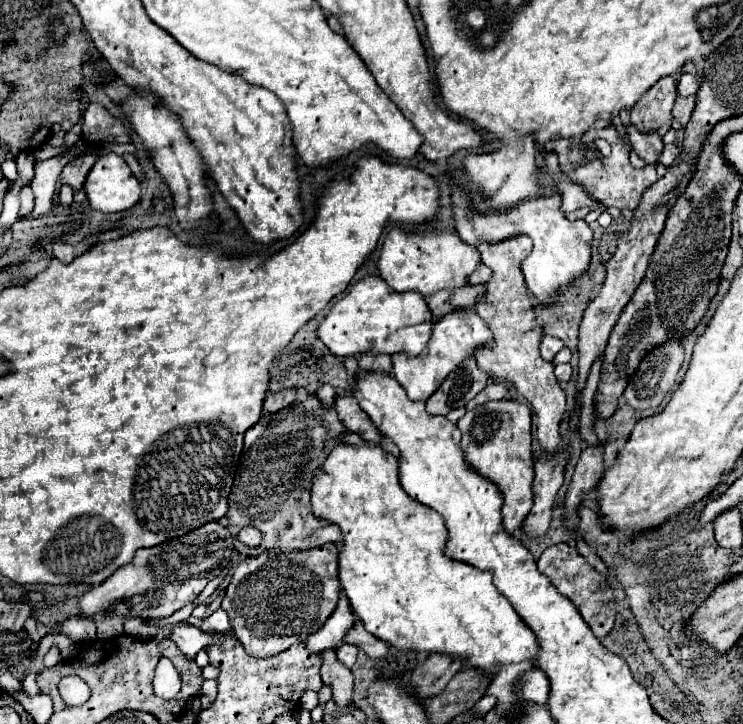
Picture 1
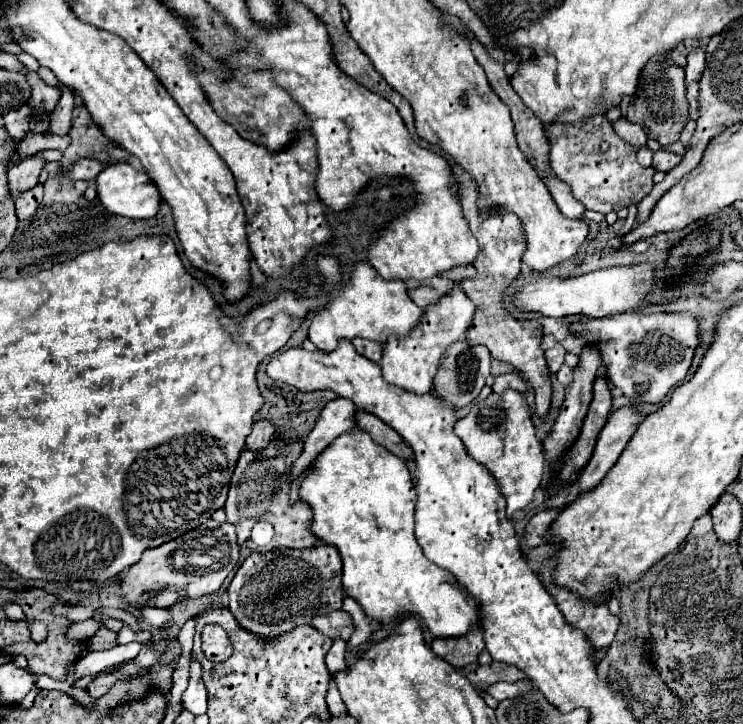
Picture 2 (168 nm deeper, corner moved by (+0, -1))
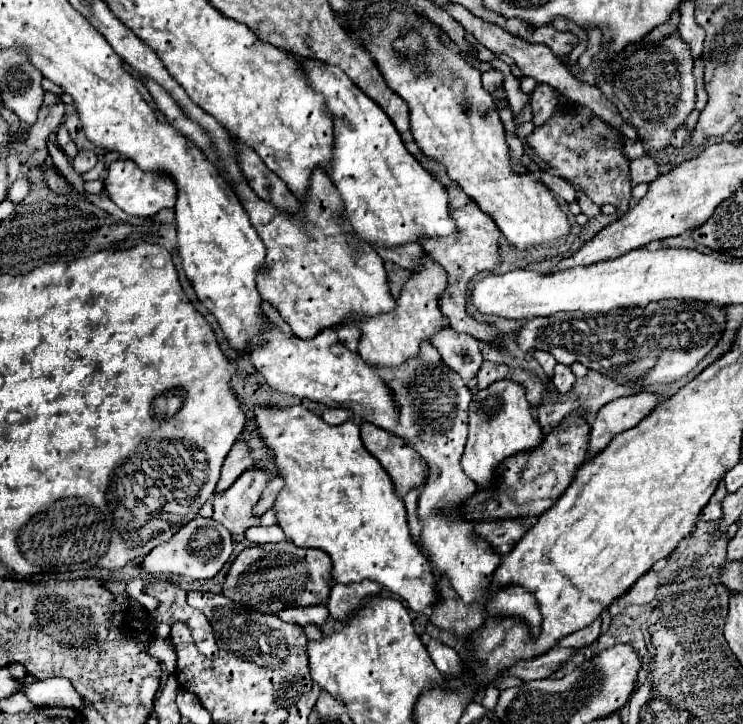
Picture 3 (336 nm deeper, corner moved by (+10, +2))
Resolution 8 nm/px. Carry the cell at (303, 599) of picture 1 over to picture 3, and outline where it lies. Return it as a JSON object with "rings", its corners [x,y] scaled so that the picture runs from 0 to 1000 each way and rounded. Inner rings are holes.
{"rings":[[[385,746],[326,760],[310,782],[299,820],[336,843],[369,848],[385,837],[436,834],[444,820],[441,798],[444,771],[439,762],[423,757],[401,757]]]}

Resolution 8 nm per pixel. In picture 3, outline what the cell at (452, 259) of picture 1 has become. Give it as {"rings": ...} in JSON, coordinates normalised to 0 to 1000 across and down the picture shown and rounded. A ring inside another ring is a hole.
{"rings":[[[412,83],[406,94],[417,119],[439,133],[455,171],[444,246],[466,282],[463,301],[474,309],[476,326],[498,337],[536,340],[568,323],[587,329],[616,323],[603,296],[600,260],[544,204],[517,152],[498,141],[458,94],[425,83]]]}

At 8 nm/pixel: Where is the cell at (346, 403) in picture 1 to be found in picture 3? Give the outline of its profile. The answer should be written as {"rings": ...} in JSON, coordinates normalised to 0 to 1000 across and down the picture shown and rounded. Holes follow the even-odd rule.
{"rings":[[[495,583],[485,588],[485,599],[493,622],[522,652],[536,685],[546,685],[546,680],[552,680],[555,674],[571,671],[576,660],[576,644],[565,633],[565,627],[552,619],[538,602]]]}

